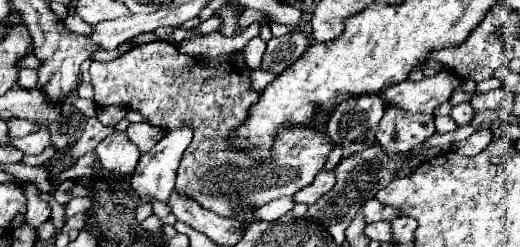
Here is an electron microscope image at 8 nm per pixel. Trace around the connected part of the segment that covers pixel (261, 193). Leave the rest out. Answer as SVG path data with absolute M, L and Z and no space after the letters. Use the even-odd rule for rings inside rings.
M156 40L134 46L112 62L92 62L90 76L96 104L128 106L140 112L146 122L166 132L170 132L170 128L194 130L192 144L180 160L176 192L190 196L202 208L218 212L220 216L246 220L252 210L272 198L292 196L314 180L332 150L330 138L314 128L294 126L280 128L272 146L270 162L256 162L242 148L234 148L230 132L246 122L250 108L258 102L260 94L252 90L250 78L232 68L230 62L202 66L192 56L182 54L172 42ZM240 202L246 204L246 210L238 210Z

